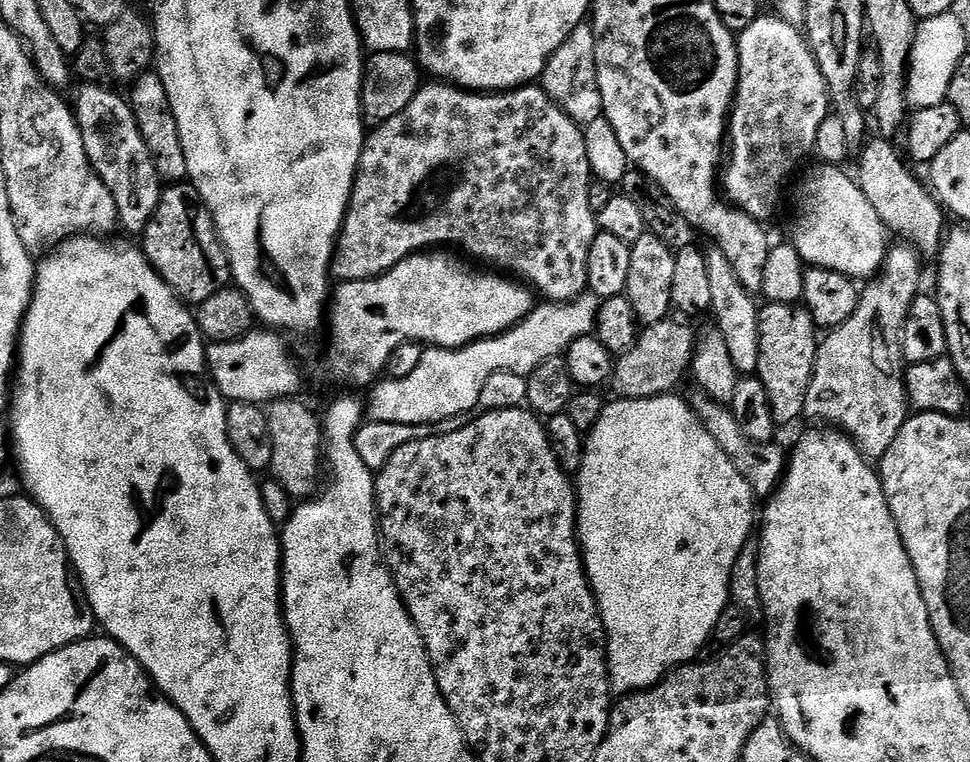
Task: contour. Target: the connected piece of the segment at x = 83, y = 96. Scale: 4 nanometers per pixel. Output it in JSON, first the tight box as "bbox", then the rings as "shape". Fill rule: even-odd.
{"bbox":[74,83,162,234],"shape":[[[81,83],[79,87],[80,89],[76,92],[76,104],[74,100],[76,125],[80,127],[82,142],[86,146],[86,154],[90,158],[92,168],[100,175],[102,182],[106,182],[110,194],[114,194],[114,206],[118,210],[119,227],[125,228],[128,232],[136,232],[136,234],[143,233],[160,201],[162,181],[160,175],[154,170],[154,164],[146,150],[146,144],[142,142],[138,122],[132,113],[131,103],[125,97],[123,100],[118,93],[104,88],[108,86]]]}

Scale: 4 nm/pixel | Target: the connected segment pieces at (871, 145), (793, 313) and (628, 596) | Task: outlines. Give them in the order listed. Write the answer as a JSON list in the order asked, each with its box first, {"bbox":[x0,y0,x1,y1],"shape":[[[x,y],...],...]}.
[{"bbox":[854,139,946,257],"shape":[[[869,139],[859,149],[859,152],[861,151],[860,169],[854,172],[854,176],[860,185],[862,194],[866,194],[866,202],[874,206],[878,218],[882,218],[885,229],[891,235],[893,232],[896,238],[907,242],[921,257],[935,257],[946,235],[946,227],[944,228],[946,213],[935,195],[925,185],[924,189],[912,177],[911,170],[913,169],[902,158],[900,161],[895,150],[888,145],[891,143],[887,139],[879,139]]]},{"bbox":[755,302,818,425],"shape":[[[768,302],[759,309],[759,314],[758,366],[755,375],[762,382],[762,386],[766,386],[770,410],[777,425],[792,424],[804,416],[806,394],[816,365],[818,329],[810,318],[808,309],[800,304]]]},{"bbox":[575,394,754,694],"shape":[[[669,394],[666,396],[655,396],[654,398],[638,398],[637,400],[621,400],[619,398],[605,403],[602,414],[598,418],[598,422],[587,433],[586,443],[584,445],[584,457],[582,458],[582,466],[578,475],[575,477],[576,498],[578,501],[578,539],[582,549],[582,559],[584,562],[584,570],[588,573],[588,582],[592,585],[592,592],[596,595],[596,605],[600,611],[600,621],[604,623],[604,638],[606,641],[606,659],[608,662],[608,683],[611,691],[616,694],[627,694],[629,692],[642,692],[646,688],[652,688],[655,684],[660,683],[673,668],[679,668],[682,664],[693,663],[701,655],[700,651],[711,641],[712,633],[716,631],[716,623],[720,621],[726,609],[729,607],[728,596],[732,592],[732,581],[734,573],[737,571],[736,563],[740,560],[740,551],[744,548],[744,543],[748,540],[748,535],[753,535],[754,524],[752,528],[752,503],[754,497],[750,486],[746,482],[746,478],[742,478],[742,474],[738,474],[738,470],[734,470],[734,462],[730,462],[730,458],[726,458],[726,454],[722,454],[722,446],[718,446],[718,442],[714,442],[714,438],[710,438],[710,434],[706,434],[706,430],[700,425],[700,419],[692,413],[691,403],[687,399],[684,400],[680,394]]]}]

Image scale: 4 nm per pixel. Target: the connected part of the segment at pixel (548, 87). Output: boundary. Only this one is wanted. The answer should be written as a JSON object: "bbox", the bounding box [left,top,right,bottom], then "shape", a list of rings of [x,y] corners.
{"bbox":[542,23,604,126],"shape":[[[591,23],[580,24],[554,50],[554,54],[546,62],[542,87],[547,96],[562,109],[574,123],[587,126],[590,122],[601,119],[604,114],[602,94],[598,90],[598,74],[596,73],[596,55],[594,54],[594,30]]]}

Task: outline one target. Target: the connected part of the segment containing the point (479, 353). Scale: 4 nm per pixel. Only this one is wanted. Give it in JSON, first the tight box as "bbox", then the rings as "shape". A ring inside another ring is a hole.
{"bbox":[366,290,600,424],"shape":[[[585,290],[581,296],[567,302],[540,302],[533,307],[525,320],[500,332],[497,336],[485,336],[483,340],[475,340],[472,344],[463,344],[461,348],[429,347],[422,354],[422,362],[406,378],[397,380],[381,379],[371,389],[372,401],[366,404],[366,412],[371,422],[402,422],[403,424],[433,424],[446,418],[454,418],[463,412],[471,413],[479,405],[482,386],[490,374],[513,372],[528,377],[546,358],[564,356],[568,347],[578,338],[589,335],[596,327],[596,314],[600,309],[600,297]]]}

